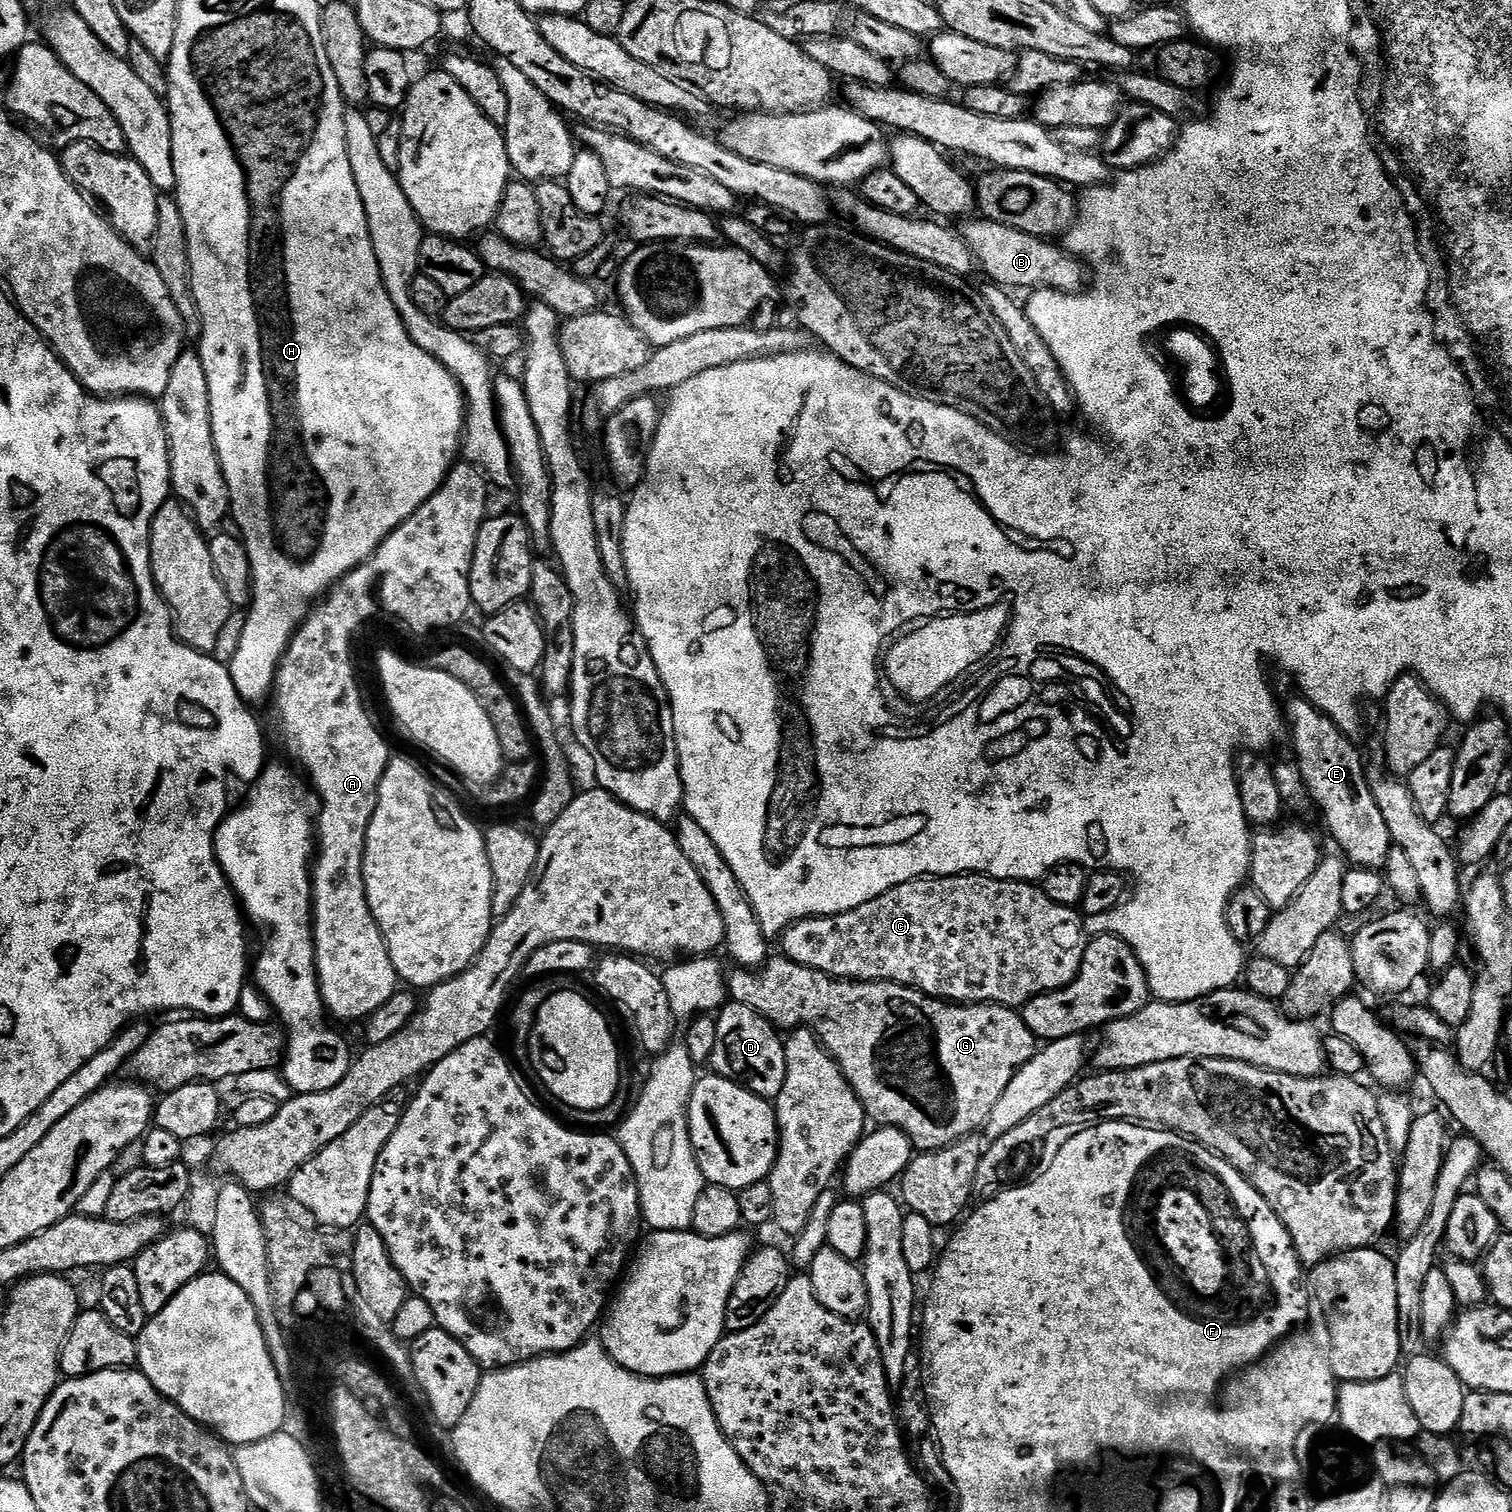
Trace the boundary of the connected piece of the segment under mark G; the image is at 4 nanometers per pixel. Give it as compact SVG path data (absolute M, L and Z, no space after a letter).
M783 954L775 956L773 955L771 959L755 970L737 967L736 973L726 981L731 999L737 1004L749 1004L777 1029L810 1028L812 1033L819 1038L823 1048L832 1055L832 1059L840 1067L846 1082L859 1098L860 1105L864 1107L865 1117L871 1123L873 1120L873 1125L887 1126L905 1132L913 1149L920 1152L933 1152L939 1148L945 1148L953 1144L955 1140L961 1140L962 1137L971 1136L977 1130L983 1129L984 1124L990 1118L990 1110L994 1110L998 1098L1002 1098L1002 1090L1006 1090L1006 1086L1010 1086L1010 1078L1014 1078L1014 1074L1018 1074L1018 1070L1022 1070L1022 1066L1026 1066L1026 1062L1030 1062L1030 1058L1034 1058L1034 1054L1038 1051L1036 1036L1026 1026L1023 1015L1015 1008L1004 1008L1000 1004L953 1004L946 1000L938 1000L934 996L927 996L925 992L920 992L916 988L907 988L894 982L837 980L827 976L824 972L796 964Z

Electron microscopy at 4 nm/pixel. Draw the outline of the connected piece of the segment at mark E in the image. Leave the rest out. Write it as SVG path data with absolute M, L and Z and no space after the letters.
M1297 698L1297 700L1292 700L1289 704L1286 704L1286 724L1290 729L1292 728L1292 748L1296 751L1294 754L1294 761L1297 764L1298 770L1301 771L1301 776L1305 782L1305 788L1311 796L1311 803L1313 805L1320 807L1320 816L1324 819L1324 824L1328 827L1328 832L1332 835L1332 840L1337 844L1339 855L1343 856L1345 861L1349 865L1355 866L1357 868L1374 868L1377 870L1383 869L1386 858L1388 857L1388 852L1393 848L1392 839L1390 838L1390 830L1386 830L1386 822L1382 819L1382 812L1378 810L1378 804L1374 802L1374 794L1372 793L1372 785L1370 783L1369 777L1364 777L1364 764L1360 761L1360 752L1355 748L1353 741L1350 739L1345 732L1337 726L1330 719L1330 717L1325 716L1324 713L1319 712L1309 700L1303 698Z

